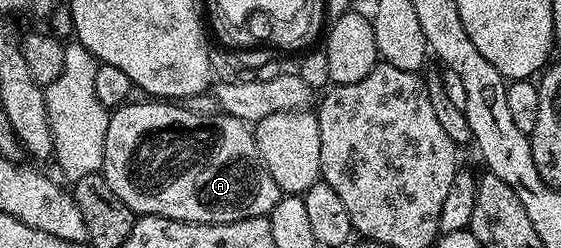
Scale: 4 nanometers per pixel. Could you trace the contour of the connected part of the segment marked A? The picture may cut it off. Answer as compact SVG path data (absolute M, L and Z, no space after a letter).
M128 101L122 107L114 108L110 112L111 120L109 129L105 133L105 153L103 154L102 175L105 181L109 181L109 189L129 205L129 209L134 211L136 216L140 215L160 215L166 219L176 219L182 223L232 223L242 219L257 219L270 216L273 205L281 198L281 192L277 181L263 166L259 159L259 150L255 144L255 137L252 128L248 124L234 119L232 115L214 113L215 115L198 115L195 111L186 111L186 106L176 105L171 101L145 101L149 103L135 103Z

